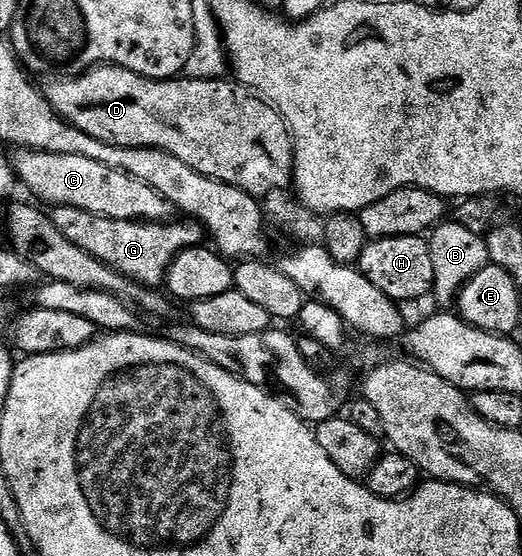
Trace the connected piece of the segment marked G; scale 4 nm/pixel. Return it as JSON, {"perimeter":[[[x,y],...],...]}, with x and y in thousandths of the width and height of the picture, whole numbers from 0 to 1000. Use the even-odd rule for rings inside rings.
{"perimeter":[[[107,371],[96,379],[96,388],[102,403],[109,403],[109,417],[117,417],[125,432],[148,439],[148,446],[170,453],[170,460],[232,489],[232,496],[255,504],[264,514],[310,516],[335,462],[354,453],[354,446],[387,442],[393,435],[389,408],[372,396],[249,399],[186,388],[138,371]]]}

